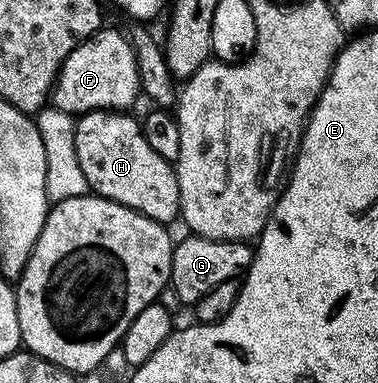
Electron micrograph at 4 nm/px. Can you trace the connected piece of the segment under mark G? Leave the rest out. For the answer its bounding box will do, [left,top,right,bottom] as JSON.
[169,234,255,306]

